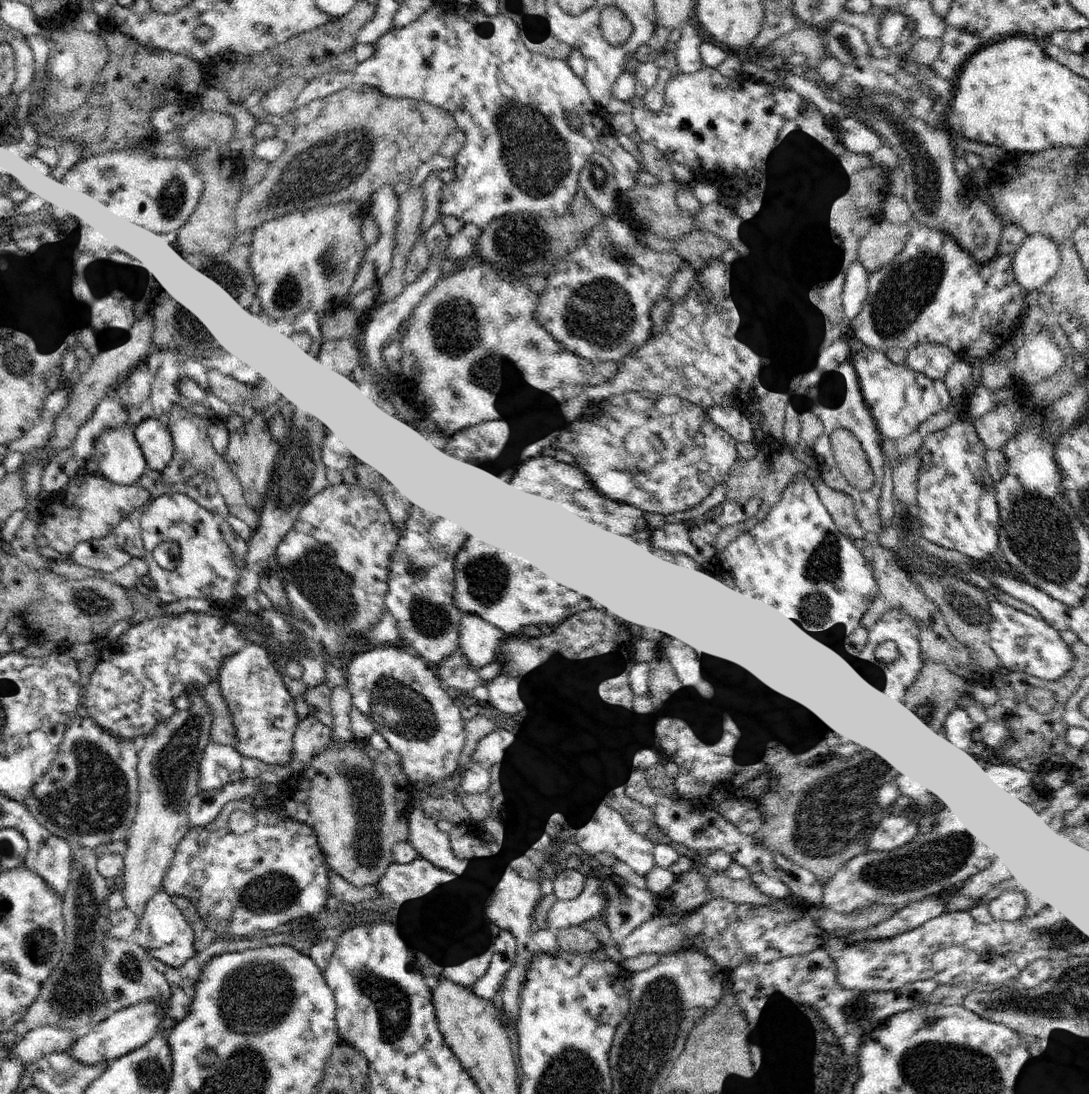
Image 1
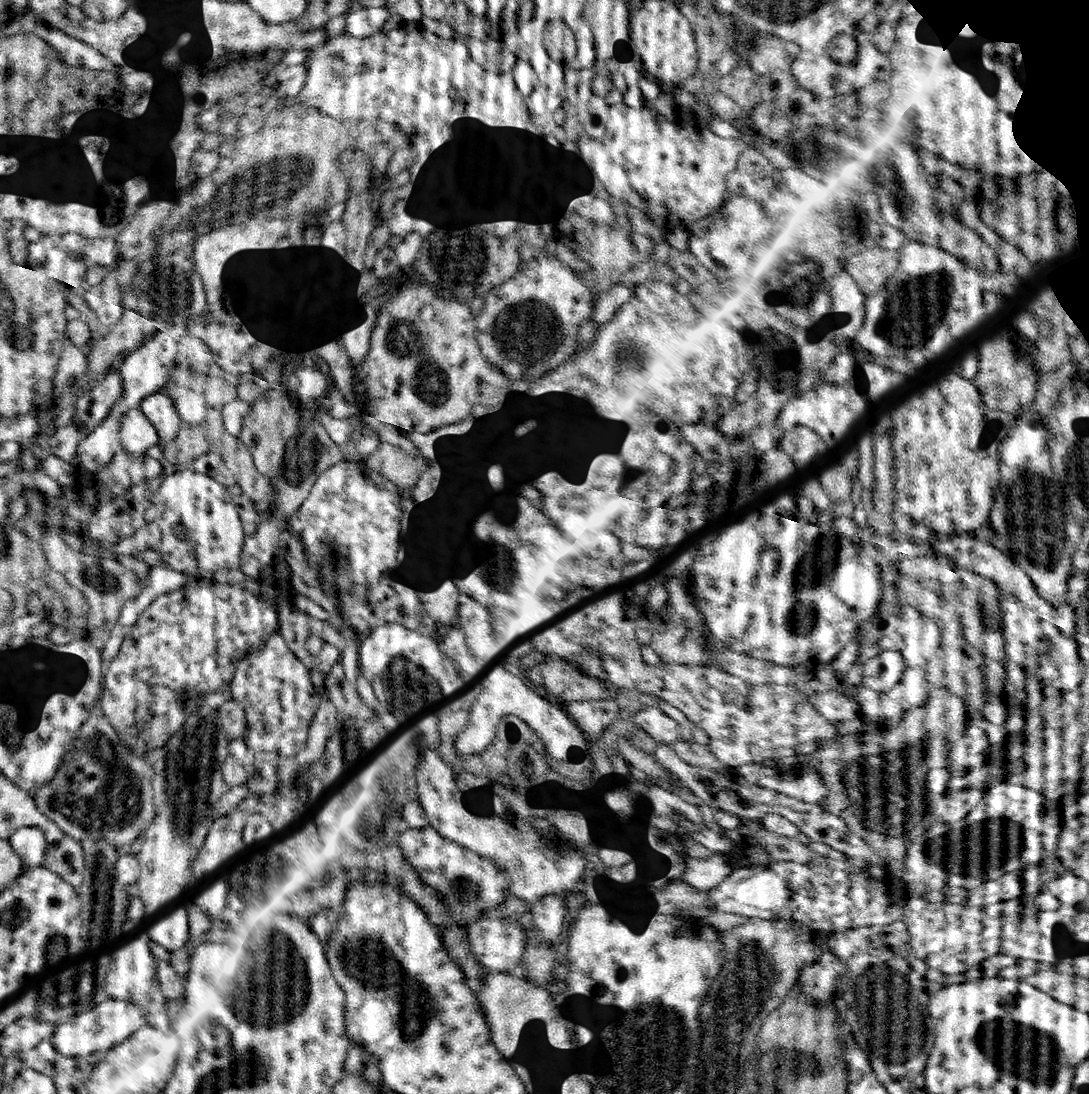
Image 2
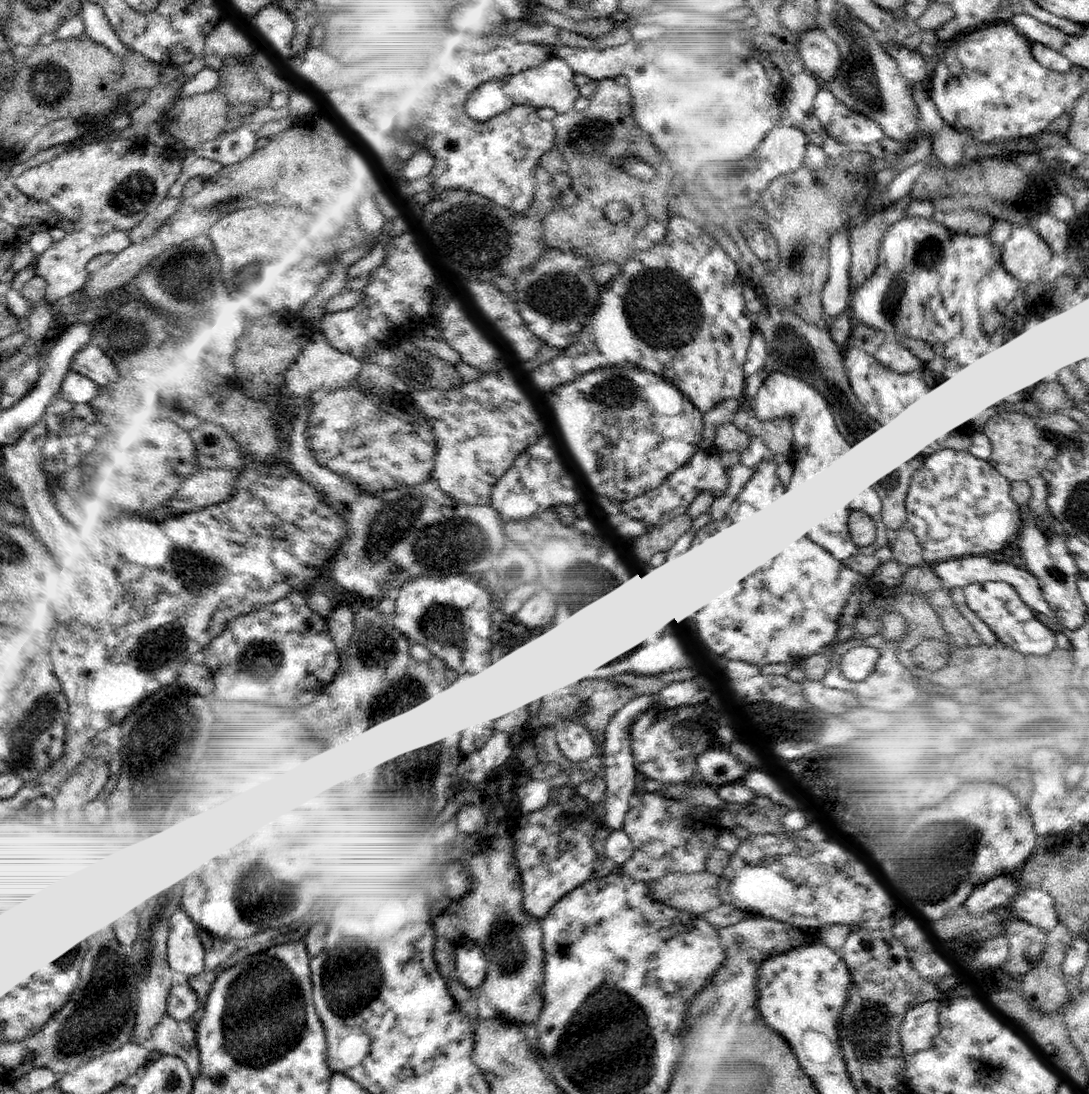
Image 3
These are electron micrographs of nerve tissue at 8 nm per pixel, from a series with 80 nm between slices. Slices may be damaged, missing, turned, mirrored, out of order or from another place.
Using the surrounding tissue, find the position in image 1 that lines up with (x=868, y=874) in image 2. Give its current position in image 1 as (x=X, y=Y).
(x=795, y=904)

